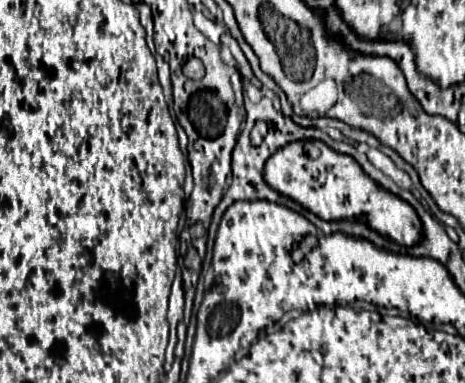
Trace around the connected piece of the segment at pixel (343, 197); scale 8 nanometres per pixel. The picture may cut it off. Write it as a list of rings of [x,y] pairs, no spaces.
[[[291,141],[277,153],[273,153],[265,163],[265,181],[275,191],[295,199],[321,219],[367,219],[367,223],[371,223],[375,231],[407,247],[411,247],[411,243],[419,239],[421,223],[409,203],[399,199],[397,195],[383,191],[373,179],[365,175],[365,171],[353,157],[335,153],[323,141],[313,143],[315,149],[319,149],[317,157],[309,157],[307,153],[311,141]]]

